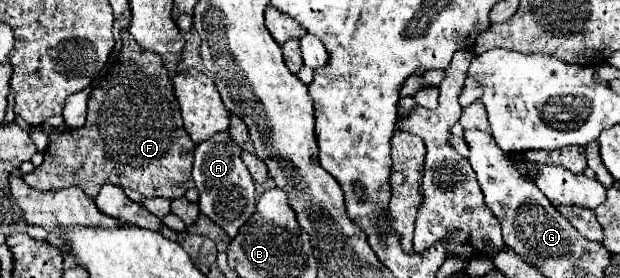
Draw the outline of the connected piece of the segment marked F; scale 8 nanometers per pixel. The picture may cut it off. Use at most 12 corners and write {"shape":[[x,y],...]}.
{"shape":[[129,31],[87,123],[23,179],[177,199],[195,143],[157,53]]}

